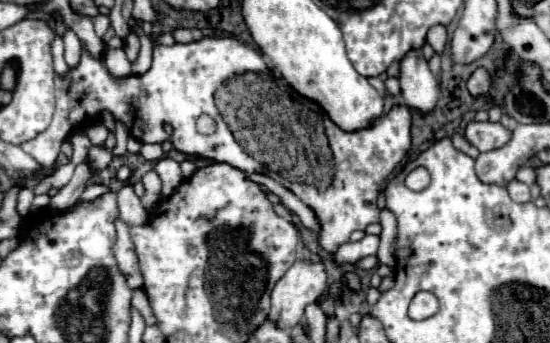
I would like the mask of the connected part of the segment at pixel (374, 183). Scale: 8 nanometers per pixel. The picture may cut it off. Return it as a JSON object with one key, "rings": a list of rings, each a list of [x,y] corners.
{"rings":[[[396,105],[370,129],[360,129],[354,133],[342,131],[327,115],[324,117],[324,127],[328,129],[332,153],[336,153],[338,175],[332,189],[324,193],[308,189],[308,185],[300,185],[300,199],[316,213],[316,221],[320,225],[318,243],[326,253],[336,253],[342,243],[350,241],[352,231],[364,231],[370,223],[380,221],[380,209],[376,207],[378,193],[388,175],[410,149],[410,109],[406,105]]]}

